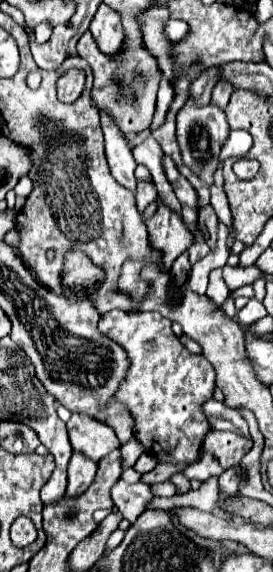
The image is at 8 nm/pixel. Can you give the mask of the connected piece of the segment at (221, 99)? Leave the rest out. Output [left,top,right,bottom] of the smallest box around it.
[211,81,233,109]

